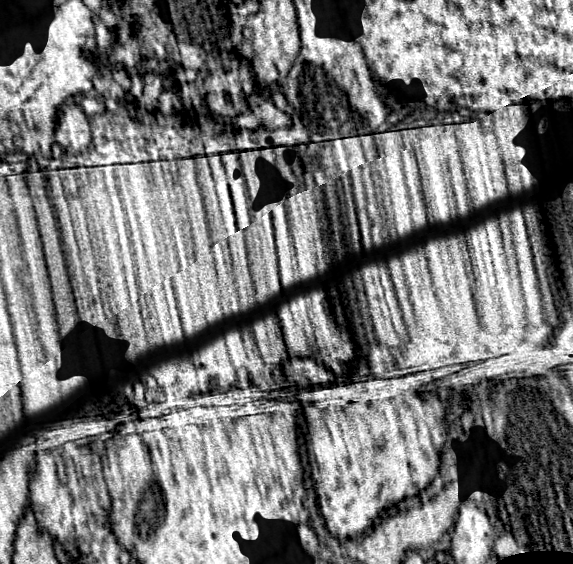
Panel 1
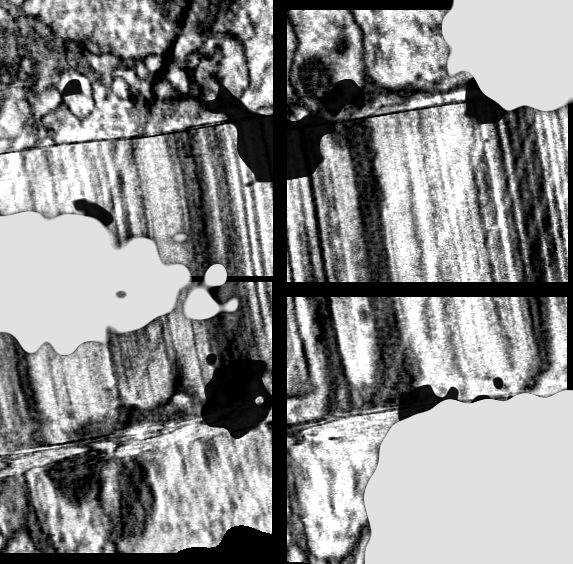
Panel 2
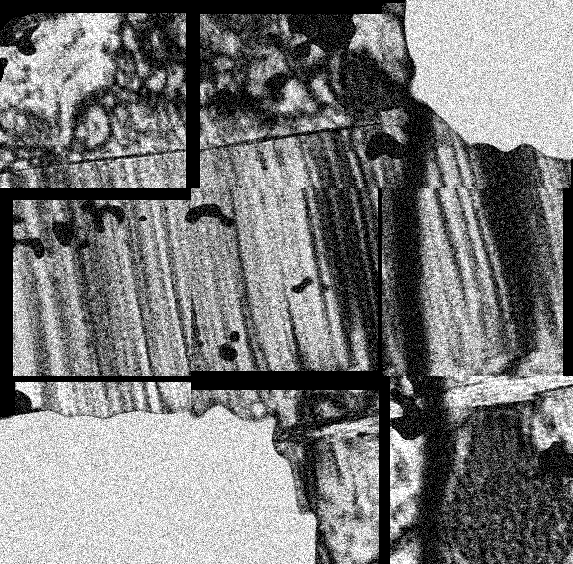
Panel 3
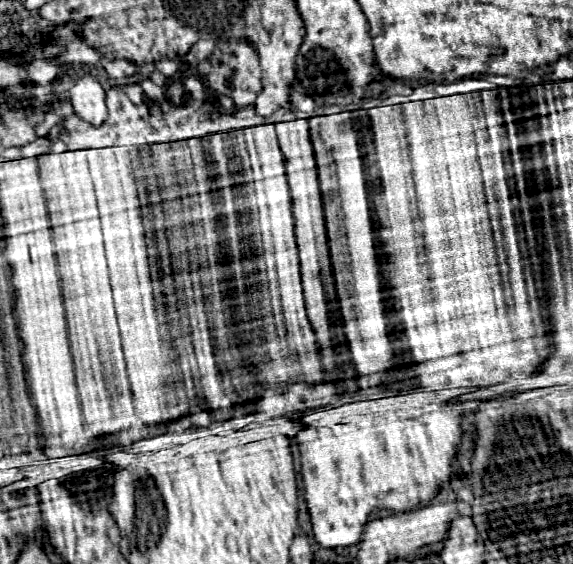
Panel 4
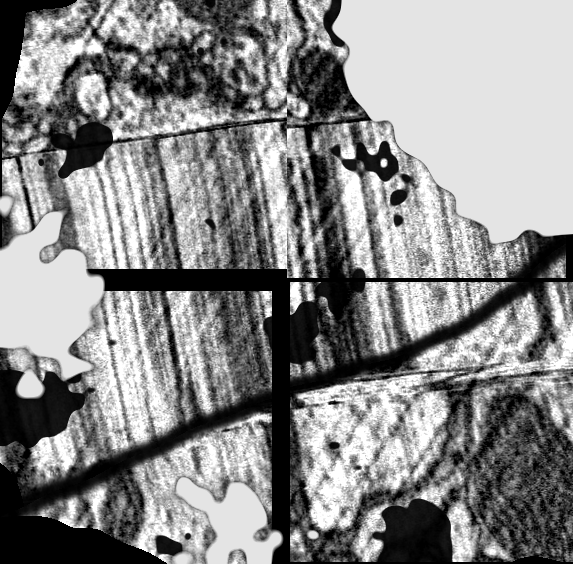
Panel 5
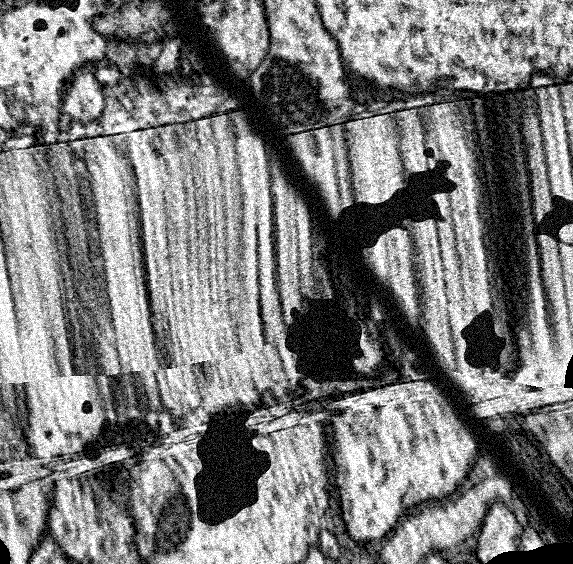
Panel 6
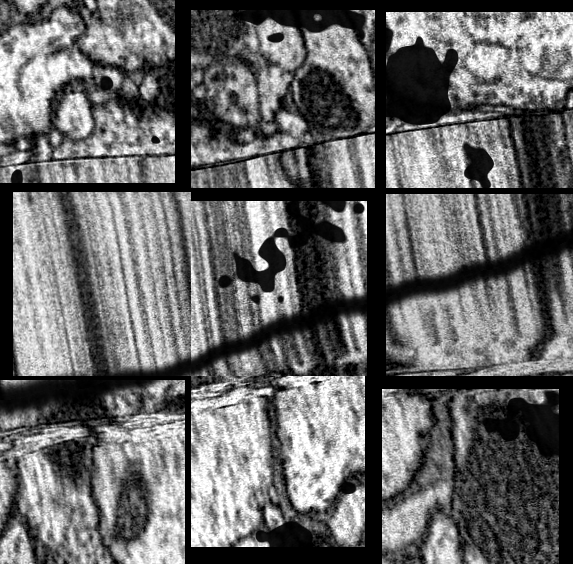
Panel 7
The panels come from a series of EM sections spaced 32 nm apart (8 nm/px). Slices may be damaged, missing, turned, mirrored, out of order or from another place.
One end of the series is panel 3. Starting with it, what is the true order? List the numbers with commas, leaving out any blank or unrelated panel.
3, 1, 6, 7, 5, 4, 2

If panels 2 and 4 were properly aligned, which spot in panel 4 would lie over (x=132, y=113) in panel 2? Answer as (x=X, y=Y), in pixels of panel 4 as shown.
(x=146, y=120)

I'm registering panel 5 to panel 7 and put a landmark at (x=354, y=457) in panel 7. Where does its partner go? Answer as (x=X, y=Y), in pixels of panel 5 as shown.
(x=374, y=481)

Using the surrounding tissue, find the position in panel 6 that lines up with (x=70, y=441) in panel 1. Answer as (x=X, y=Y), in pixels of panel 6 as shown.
(x=90, y=470)

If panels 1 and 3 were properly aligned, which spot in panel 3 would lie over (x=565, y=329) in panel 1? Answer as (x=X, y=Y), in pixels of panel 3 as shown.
(x=527, y=357)

